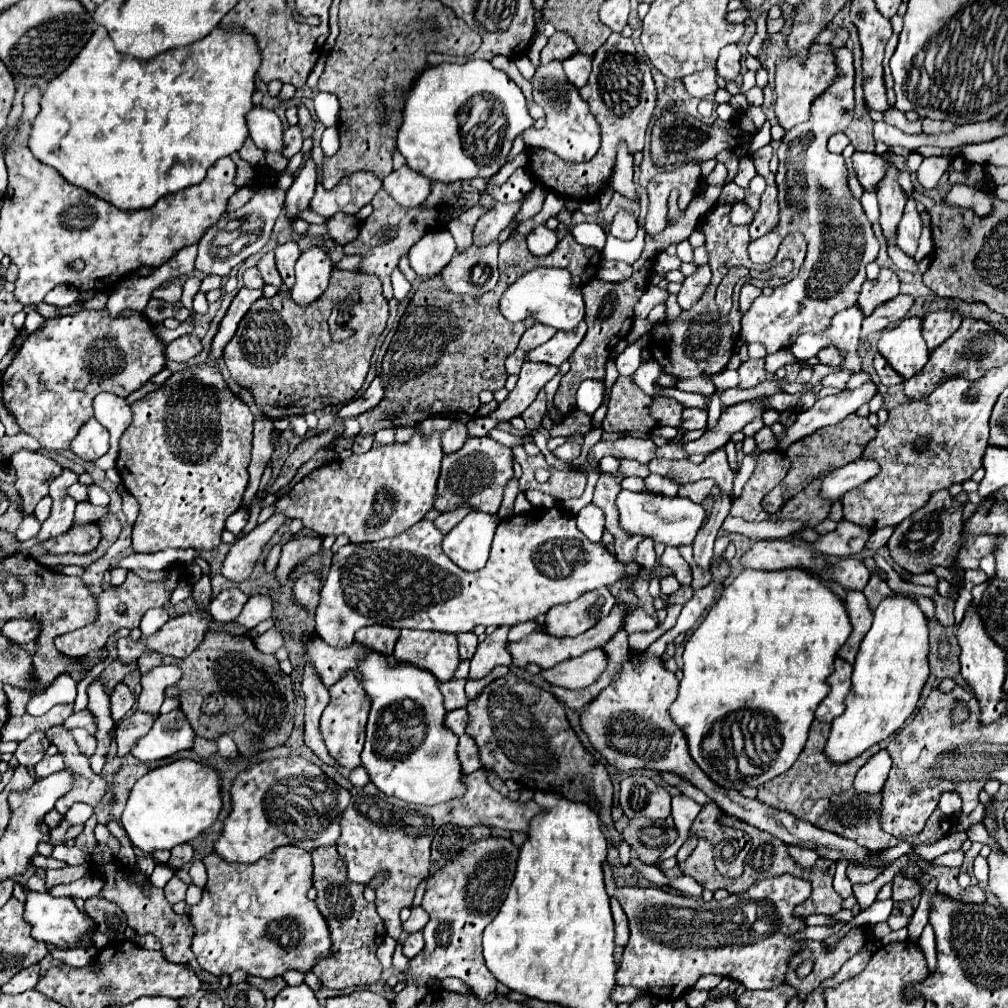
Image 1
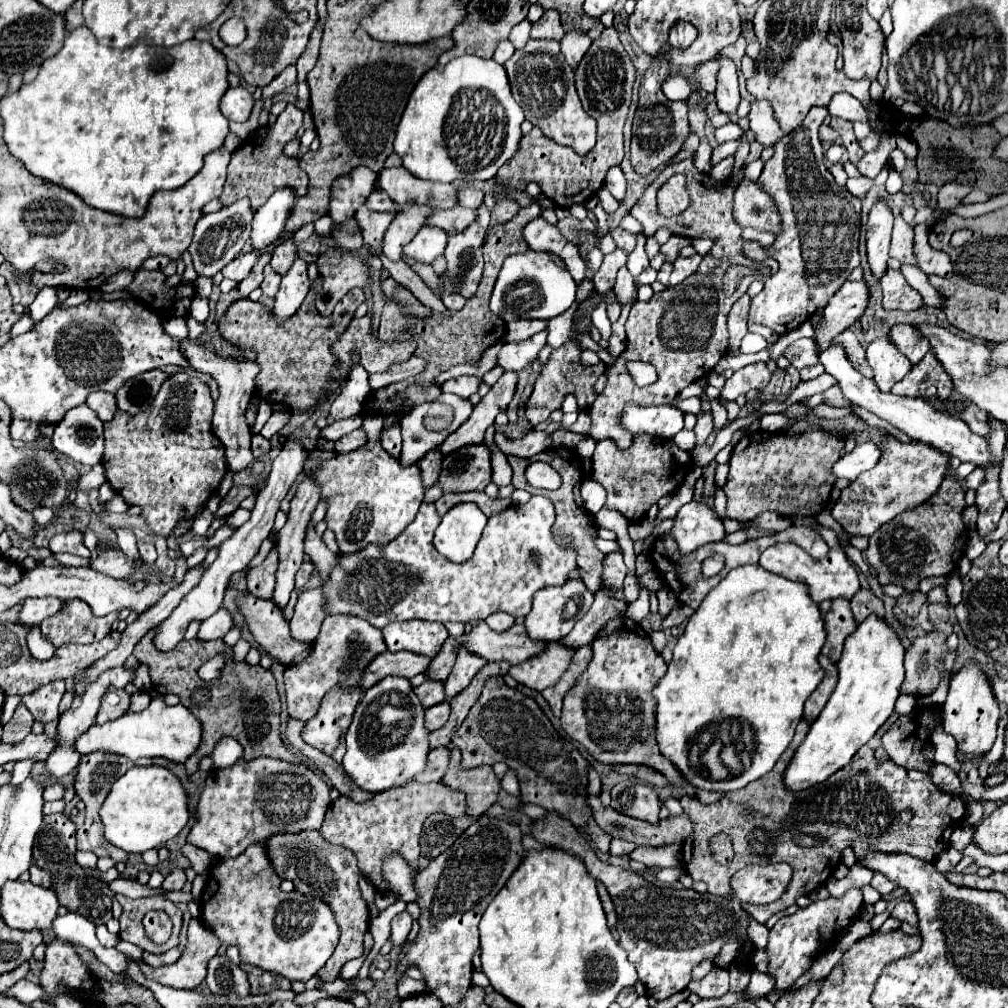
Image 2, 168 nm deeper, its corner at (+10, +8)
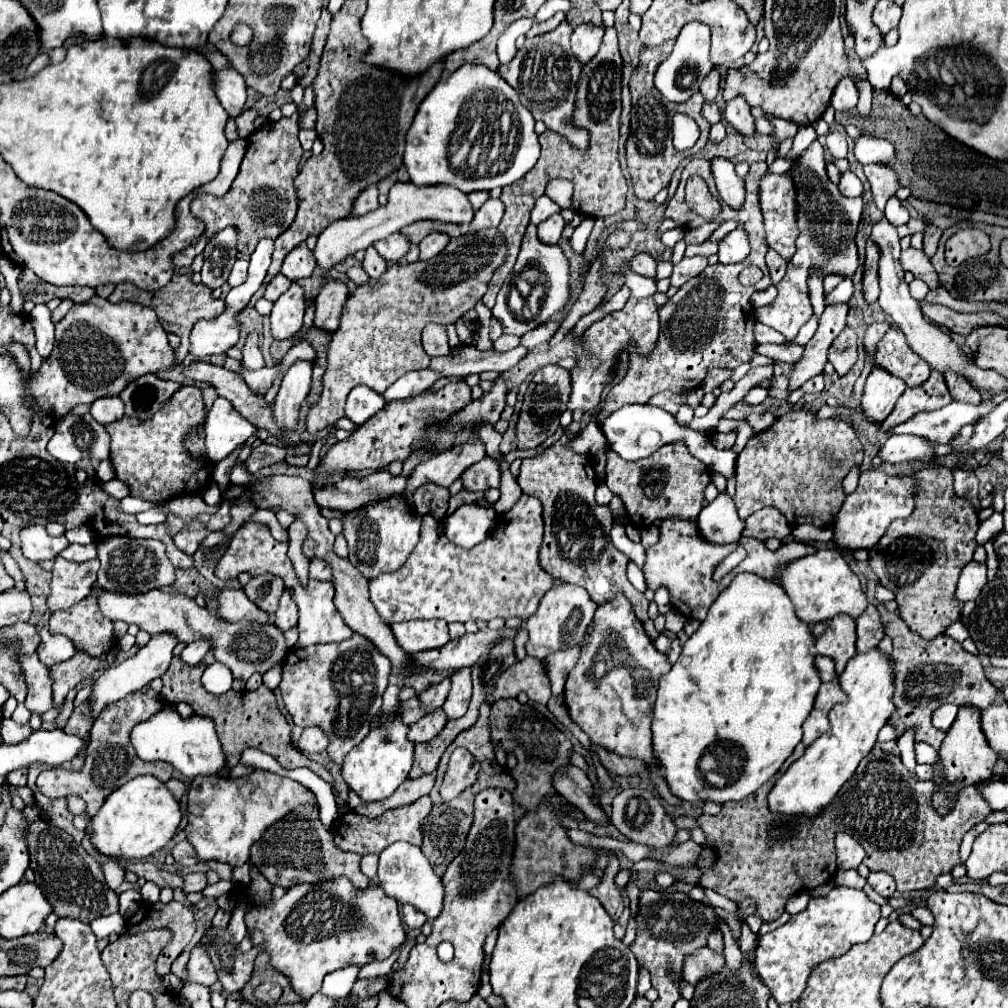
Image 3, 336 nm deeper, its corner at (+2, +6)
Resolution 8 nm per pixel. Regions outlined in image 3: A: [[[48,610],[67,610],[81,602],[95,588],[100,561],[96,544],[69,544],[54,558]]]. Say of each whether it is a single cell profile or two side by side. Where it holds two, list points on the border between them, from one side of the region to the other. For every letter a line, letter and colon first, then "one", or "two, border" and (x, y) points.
A: two, border (60, 555), (77, 562), (96, 559)

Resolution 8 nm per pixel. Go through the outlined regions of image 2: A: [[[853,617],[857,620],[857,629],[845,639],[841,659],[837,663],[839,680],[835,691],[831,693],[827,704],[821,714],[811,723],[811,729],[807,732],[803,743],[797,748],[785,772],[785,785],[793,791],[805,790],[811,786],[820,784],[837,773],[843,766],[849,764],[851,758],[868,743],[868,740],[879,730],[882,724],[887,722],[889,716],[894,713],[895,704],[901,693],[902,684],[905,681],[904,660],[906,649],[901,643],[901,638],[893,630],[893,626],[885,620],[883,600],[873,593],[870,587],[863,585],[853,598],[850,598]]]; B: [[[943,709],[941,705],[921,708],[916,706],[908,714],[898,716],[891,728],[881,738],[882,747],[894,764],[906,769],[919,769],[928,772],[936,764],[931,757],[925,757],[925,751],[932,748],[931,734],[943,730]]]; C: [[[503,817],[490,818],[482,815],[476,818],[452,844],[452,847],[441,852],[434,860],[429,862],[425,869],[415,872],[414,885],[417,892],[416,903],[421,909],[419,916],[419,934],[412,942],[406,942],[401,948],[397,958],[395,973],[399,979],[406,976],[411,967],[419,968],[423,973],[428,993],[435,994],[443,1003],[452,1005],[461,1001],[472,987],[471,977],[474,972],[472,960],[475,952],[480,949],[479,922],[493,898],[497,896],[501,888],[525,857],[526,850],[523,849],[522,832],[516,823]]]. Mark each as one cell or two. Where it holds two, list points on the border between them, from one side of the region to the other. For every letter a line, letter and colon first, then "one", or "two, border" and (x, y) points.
A: two, border (883, 617), (872, 611), (858, 623)
B: one
C: one

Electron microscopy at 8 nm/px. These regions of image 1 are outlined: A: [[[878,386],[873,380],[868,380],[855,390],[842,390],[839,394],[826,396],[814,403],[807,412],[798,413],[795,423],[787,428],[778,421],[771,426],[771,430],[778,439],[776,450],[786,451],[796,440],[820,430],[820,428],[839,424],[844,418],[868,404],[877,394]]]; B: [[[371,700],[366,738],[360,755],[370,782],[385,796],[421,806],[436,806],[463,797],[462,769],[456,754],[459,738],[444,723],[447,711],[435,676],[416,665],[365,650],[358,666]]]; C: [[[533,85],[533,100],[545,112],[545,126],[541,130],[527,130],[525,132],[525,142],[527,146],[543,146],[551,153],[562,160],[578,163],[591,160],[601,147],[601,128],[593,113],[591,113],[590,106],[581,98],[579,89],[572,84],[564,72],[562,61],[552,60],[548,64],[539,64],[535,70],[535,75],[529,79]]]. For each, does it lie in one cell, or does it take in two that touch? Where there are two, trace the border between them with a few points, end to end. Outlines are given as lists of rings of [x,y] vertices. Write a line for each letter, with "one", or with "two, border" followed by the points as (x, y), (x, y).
A: one
B: one
C: one

